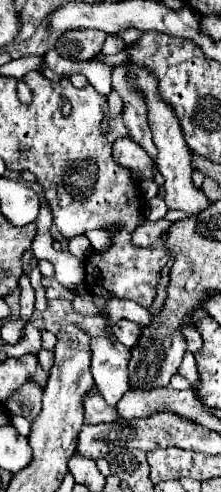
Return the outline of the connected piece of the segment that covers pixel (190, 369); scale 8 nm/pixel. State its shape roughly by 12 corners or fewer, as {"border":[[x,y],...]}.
{"border":[[191,352],[183,354],[177,370],[183,378],[197,384],[197,366]]}

